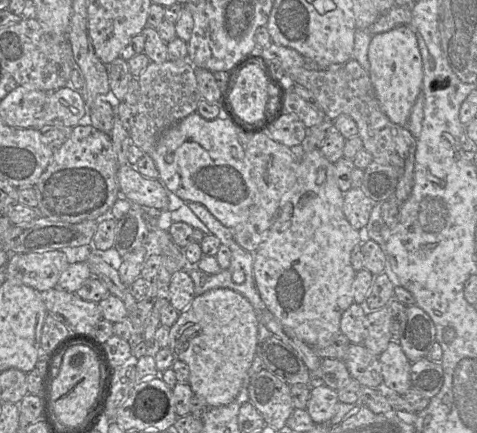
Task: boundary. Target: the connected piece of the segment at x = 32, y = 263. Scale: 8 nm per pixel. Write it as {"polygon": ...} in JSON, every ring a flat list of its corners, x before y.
{"polygon":[[60,250,14,253,5,265,5,279,42,293,57,287,68,265,66,253]]}

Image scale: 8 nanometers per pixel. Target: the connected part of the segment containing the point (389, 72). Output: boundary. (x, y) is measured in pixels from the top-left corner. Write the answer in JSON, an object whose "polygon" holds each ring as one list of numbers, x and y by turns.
{"polygon":[[410,25,374,34,368,48,369,76,381,110,389,120,405,127,422,91,423,66,417,38]]}

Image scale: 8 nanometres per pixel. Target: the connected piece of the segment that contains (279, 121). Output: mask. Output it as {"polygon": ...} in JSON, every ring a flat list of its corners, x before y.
{"polygon":[[280,113,263,130,288,148,300,146,306,136,306,127,295,114]]}

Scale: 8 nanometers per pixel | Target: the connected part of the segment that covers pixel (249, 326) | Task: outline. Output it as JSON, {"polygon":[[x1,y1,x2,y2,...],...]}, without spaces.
{"polygon":[[216,288,208,290,207,292,195,296,191,304,183,312,179,312,177,321,170,327,169,330,169,346,176,360,183,361,189,368,189,386,191,387,193,394,202,398,208,405,208,407,220,407,231,403,239,394,241,387,244,384,245,379,248,377,249,368,257,353,258,345,258,315,249,303,249,301,241,294,224,288]]}

